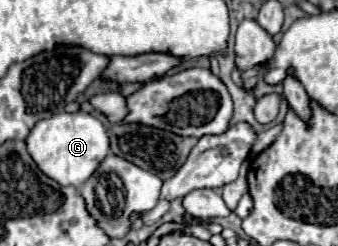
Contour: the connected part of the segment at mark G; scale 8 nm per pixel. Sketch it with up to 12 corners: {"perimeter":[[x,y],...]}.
{"perimeter":[[56,113],[26,139],[38,169],[80,187],[110,151],[90,113]]}

